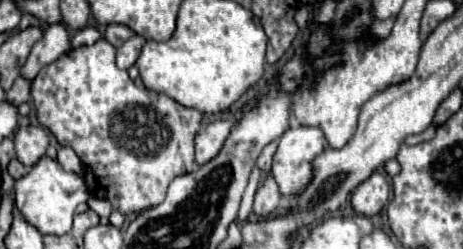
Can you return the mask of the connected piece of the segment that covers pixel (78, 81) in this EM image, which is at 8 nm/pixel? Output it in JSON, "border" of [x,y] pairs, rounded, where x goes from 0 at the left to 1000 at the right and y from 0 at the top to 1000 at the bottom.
{"border":[[[225,149],[203,181],[156,197],[82,293],[65,373],[86,502],[104,510],[130,582],[156,590],[173,631],[190,767],[207,791],[233,791],[251,847],[281,863],[350,815],[367,727],[419,687],[419,550],[436,454],[393,430],[350,373],[298,349],[276,309],[276,285],[251,269],[246,221],[251,197]]]}

